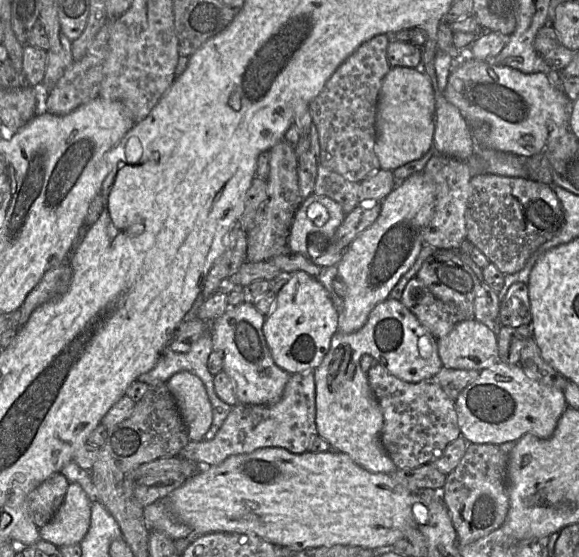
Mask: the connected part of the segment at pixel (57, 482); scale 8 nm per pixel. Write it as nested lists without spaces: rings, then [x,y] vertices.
[[[56,472],[28,494],[28,511],[39,529],[54,517],[64,501],[68,486],[67,478]]]

